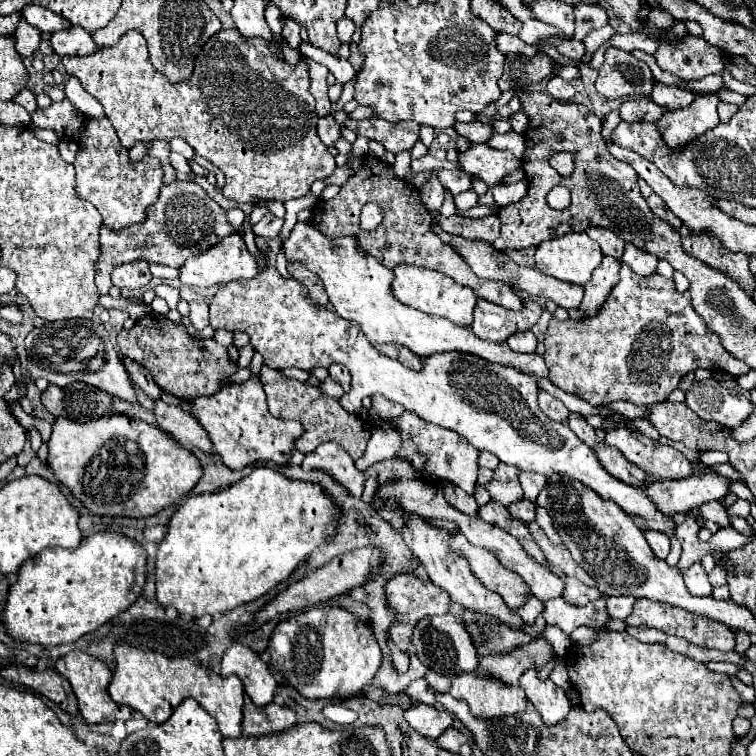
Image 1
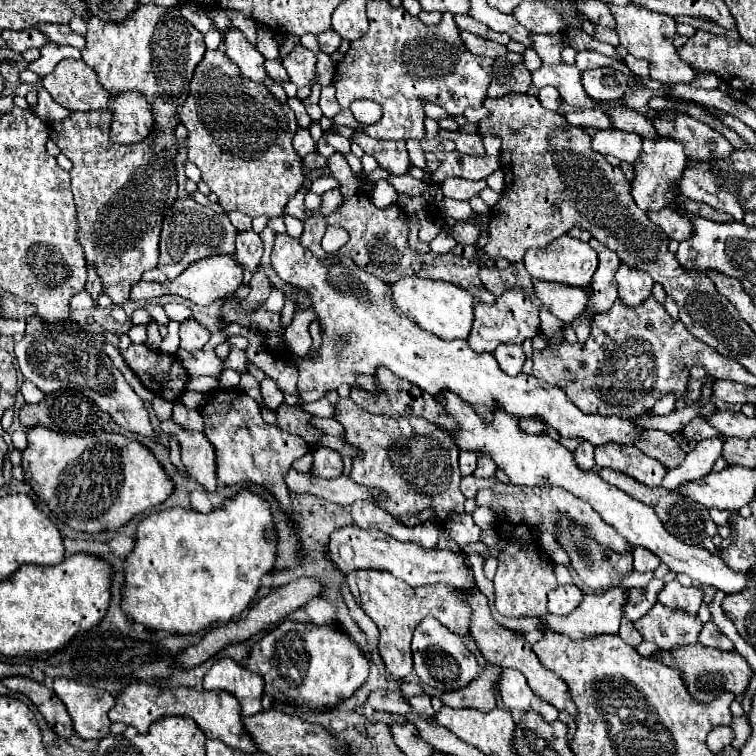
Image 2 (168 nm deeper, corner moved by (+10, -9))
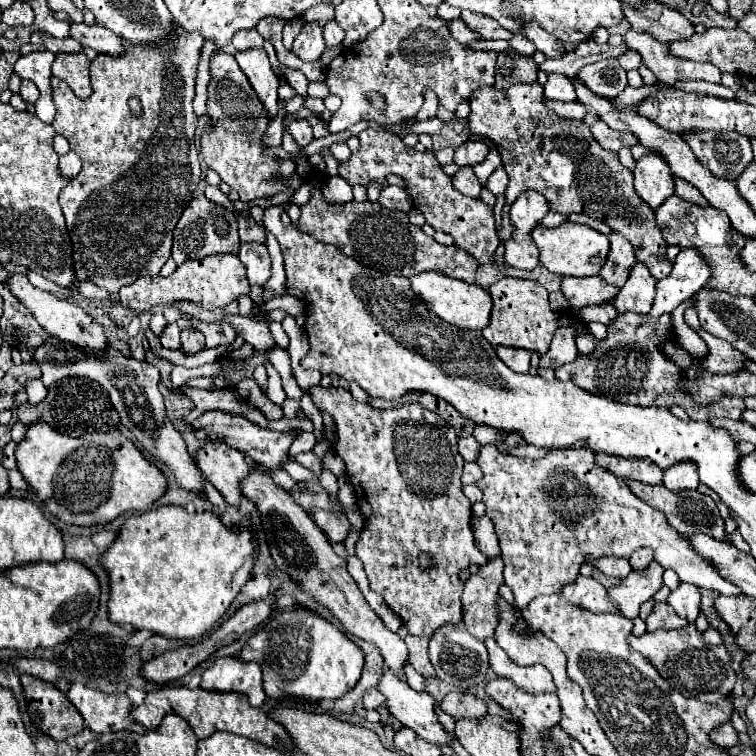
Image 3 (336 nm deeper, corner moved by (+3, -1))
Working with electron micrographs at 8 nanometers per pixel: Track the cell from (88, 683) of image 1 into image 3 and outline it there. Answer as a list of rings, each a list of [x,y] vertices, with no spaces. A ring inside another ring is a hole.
[[[74,683],[68,691],[68,699],[74,703],[74,707],[80,711],[86,725],[94,733],[114,733],[114,731],[144,733],[146,731],[130,717],[132,701],[128,699],[126,693],[106,695],[82,683]]]

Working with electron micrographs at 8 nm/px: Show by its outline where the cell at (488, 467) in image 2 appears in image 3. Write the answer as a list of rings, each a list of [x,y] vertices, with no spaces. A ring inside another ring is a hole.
[[[476,425],[474,427],[474,439],[480,443],[480,445],[486,445],[486,443],[492,443],[492,445],[496,445],[498,441],[502,441],[502,435],[504,435],[506,431],[500,431],[500,429],[490,429],[490,427],[486,427],[486,425]]]

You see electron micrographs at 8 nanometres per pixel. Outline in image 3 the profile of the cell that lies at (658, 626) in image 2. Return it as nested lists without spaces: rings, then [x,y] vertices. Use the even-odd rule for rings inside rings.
[[[656,603],[652,613],[646,619],[646,631],[654,631],[654,629],[678,629],[684,627],[688,621],[678,617],[672,607],[668,603]]]

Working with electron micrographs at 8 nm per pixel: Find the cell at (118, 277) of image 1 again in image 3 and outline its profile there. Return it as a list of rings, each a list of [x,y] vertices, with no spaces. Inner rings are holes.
[[[176,27],[174,31],[178,37],[162,47],[128,45],[124,57],[98,55],[90,65],[92,95],[88,99],[76,97],[60,79],[50,79],[52,99],[56,105],[54,129],[68,139],[70,149],[82,159],[82,171],[70,179],[64,191],[60,191],[60,207],[72,239],[76,283],[90,281],[110,293],[118,293],[120,287],[134,283],[138,277],[158,275],[170,257],[172,231],[200,183],[202,173],[194,145],[198,115],[194,113],[192,99],[196,65],[204,39],[198,31],[188,33],[182,27]],[[132,97],[138,97],[142,103],[138,117],[132,115],[128,105]],[[144,155],[148,155],[148,159],[160,159],[160,163],[168,163],[168,167],[136,167]]]

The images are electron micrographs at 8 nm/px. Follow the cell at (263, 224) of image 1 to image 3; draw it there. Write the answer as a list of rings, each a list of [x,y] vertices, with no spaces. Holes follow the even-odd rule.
[[[242,243],[238,257],[248,271],[250,285],[262,287],[270,279],[270,257],[268,257],[266,245],[262,245],[262,243]]]

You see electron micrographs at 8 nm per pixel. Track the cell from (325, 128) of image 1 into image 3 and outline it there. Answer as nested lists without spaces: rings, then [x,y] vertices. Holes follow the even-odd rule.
[[[306,119],[292,121],[292,123],[290,123],[290,127],[288,127],[288,131],[290,131],[290,135],[294,137],[294,141],[296,141],[300,147],[308,145],[308,143],[314,139],[314,137],[312,137],[312,127],[308,125],[308,121],[306,121]]]

